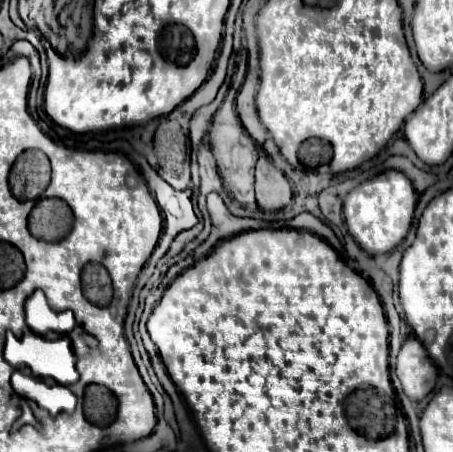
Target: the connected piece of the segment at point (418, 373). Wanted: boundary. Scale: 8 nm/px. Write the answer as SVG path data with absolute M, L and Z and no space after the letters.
M415 336L405 340L397 356L397 376L401 380L403 392L411 400L423 400L435 388L437 368Z

